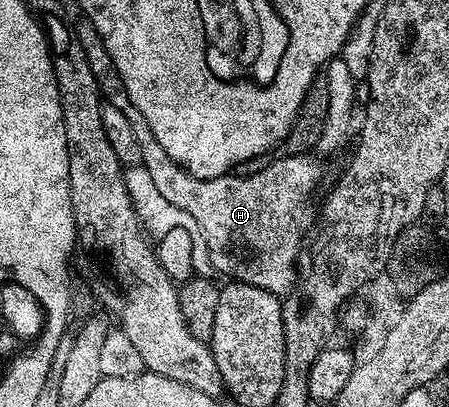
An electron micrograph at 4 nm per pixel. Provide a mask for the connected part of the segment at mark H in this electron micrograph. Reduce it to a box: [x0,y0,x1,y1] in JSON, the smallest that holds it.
[75,20,320,296]

